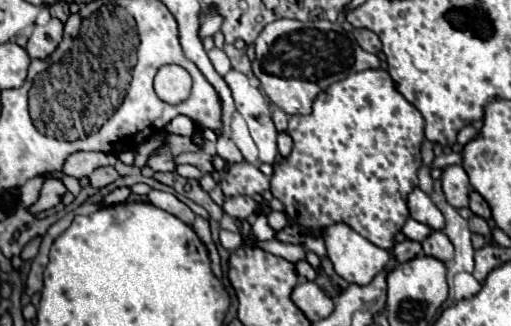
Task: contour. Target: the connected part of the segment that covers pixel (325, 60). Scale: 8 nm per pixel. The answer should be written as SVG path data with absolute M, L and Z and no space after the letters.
M283 18L267 24L255 40L255 60L251 68L269 100L293 116L311 112L315 96L333 82L367 68L379 68L379 58L365 52L355 36L345 32L339 22L299 22Z

